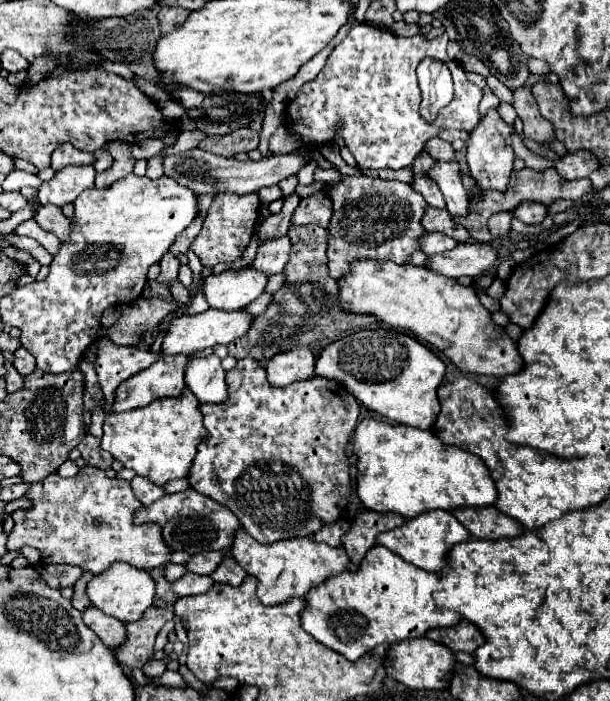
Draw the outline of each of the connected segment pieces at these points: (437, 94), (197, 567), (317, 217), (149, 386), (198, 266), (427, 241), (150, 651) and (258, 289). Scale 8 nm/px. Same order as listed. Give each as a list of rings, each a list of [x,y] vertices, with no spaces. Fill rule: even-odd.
[[[424,59],[418,65],[418,81],[422,89],[420,114],[424,120],[431,123],[438,111],[446,107],[454,97],[452,75],[448,73],[448,67],[442,61]]]
[[[208,551],[208,553],[198,553],[198,555],[192,555],[184,565],[190,573],[198,573],[198,575],[210,575],[216,565],[220,565],[222,561],[222,555],[228,553],[228,551]]]
[[[318,191],[316,195],[304,197],[300,201],[300,205],[296,207],[294,215],[292,215],[292,225],[320,225],[320,227],[328,227],[328,221],[332,217],[332,205],[328,205],[328,197],[324,197],[322,191]]]
[[[160,357],[140,375],[130,377],[116,389],[112,413],[124,413],[150,405],[154,399],[176,397],[184,385],[184,365],[188,357]]]
[[[188,251],[188,253],[186,253],[186,255],[188,255],[188,259],[190,259],[190,261],[188,261],[188,265],[190,265],[190,269],[193,272],[193,287],[189,291],[190,297],[191,297],[190,301],[189,301],[189,303],[190,303],[196,294],[196,290],[197,290],[199,281],[202,279],[201,272],[204,269],[204,265],[202,265],[202,263],[200,263],[200,259],[198,259],[198,257],[196,257],[196,255],[194,255],[194,253],[192,253],[192,251]]]
[[[428,231],[420,237],[420,251],[424,251],[426,255],[444,253],[454,247],[456,247],[456,241],[444,233],[438,233],[438,231]]]
[[[150,607],[138,621],[126,623],[126,641],[114,649],[120,665],[134,669],[144,667],[154,655],[154,639],[162,625],[174,617],[168,607]]]
[[[252,267],[210,275],[204,279],[204,297],[212,309],[238,311],[264,291],[266,279],[264,273],[256,273]]]

